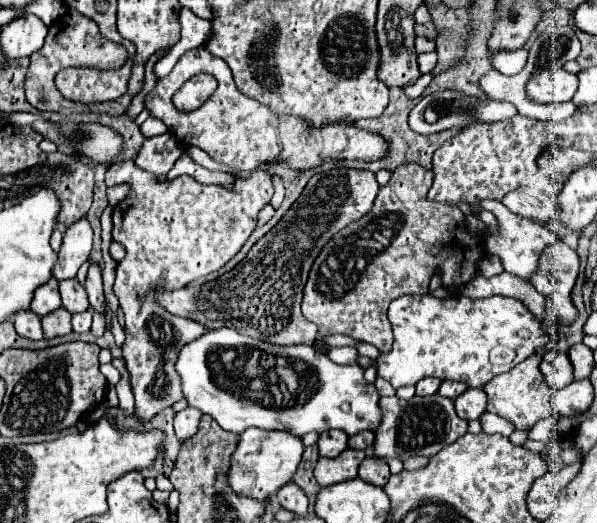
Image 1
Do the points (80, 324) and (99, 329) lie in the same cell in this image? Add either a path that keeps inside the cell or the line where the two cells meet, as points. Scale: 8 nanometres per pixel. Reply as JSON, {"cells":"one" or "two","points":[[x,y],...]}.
{"cells":"two","points":[[88,310],[92,313],[93,317],[91,331]]}

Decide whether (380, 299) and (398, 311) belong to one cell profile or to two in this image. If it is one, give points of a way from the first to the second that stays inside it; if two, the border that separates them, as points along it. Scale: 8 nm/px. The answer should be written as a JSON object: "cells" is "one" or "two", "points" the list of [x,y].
{"cells":"two","points":[[381,354],[389,353],[393,347],[392,326],[387,318],[387,310],[390,303],[404,295],[429,294]]}

